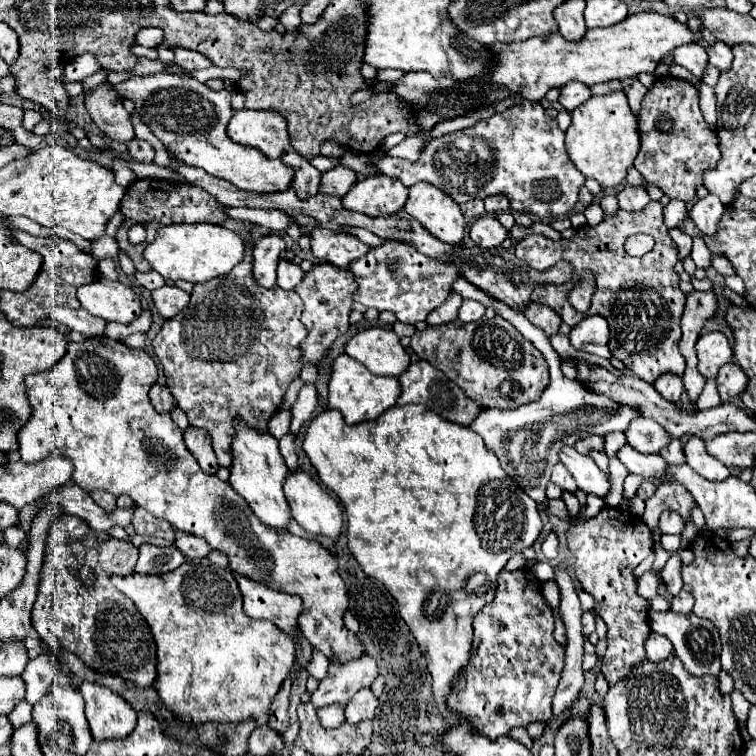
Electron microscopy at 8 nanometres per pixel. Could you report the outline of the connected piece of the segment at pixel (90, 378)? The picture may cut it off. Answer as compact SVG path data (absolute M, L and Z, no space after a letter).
M89 337L81 343L69 343L67 355L53 367L53 371L47 375L35 373L25 377L33 415L19 431L21 461L37 463L49 453L63 453L63 457L73 463L71 481L83 491L91 493L103 489L117 497L129 495L137 507L147 509L153 517L169 521L177 531L203 537L213 549L225 553L231 571L263 581L277 591L299 595L303 599L299 629L329 661L349 663L351 659L365 655L357 635L343 623L349 601L345 583L337 573L337 557L315 541L293 537L289 531L279 533L265 527L229 483L221 481L217 475L205 475L193 455L189 455L189 449L183 443L183 431L171 421L171 415L153 409L147 393L155 381L157 365L143 349L131 349L125 343L107 337Z

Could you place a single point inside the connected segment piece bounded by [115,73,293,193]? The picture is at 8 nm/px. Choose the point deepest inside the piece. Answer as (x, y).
(191, 120)

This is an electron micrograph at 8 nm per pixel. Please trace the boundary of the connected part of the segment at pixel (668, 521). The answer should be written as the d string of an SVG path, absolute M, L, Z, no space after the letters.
M663 511L661 513L661 519L659 519L659 531L661 533L681 535L683 529L685 529L685 521L681 519L681 515L677 515L675 511Z

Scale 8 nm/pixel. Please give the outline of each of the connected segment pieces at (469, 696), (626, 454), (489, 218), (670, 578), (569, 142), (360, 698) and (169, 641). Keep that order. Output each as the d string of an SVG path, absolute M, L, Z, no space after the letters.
M523 567L511 573L501 571L495 599L475 615L475 639L473 639L471 659L465 667L465 687L453 689L449 693L447 699L449 709L461 713L465 719L469 719L475 725L477 733L489 739L507 735L513 727L527 727L533 721L549 723L553 719L551 699L561 679L561 671L565 663L563 661L565 651L553 639L553 627L555 627L553 611L543 599L541 589L537 585L537 577L531 573L531 569Z
M625 445L621 451L617 451L617 459L629 469L629 473L643 475L643 477L661 477L665 475L667 463L659 455L641 455L633 447Z
M483 215L479 217L469 231L469 237L483 249L493 249L497 245L501 245L507 237L509 231L493 217L493 215Z
M673 553L669 557L669 561L667 561L667 565L661 571L663 583L665 583L665 587L667 587L667 591L669 591L671 597L675 597L681 591L681 587L683 587L683 581L681 581L679 571L681 571L681 559L677 557L677 553Z
M623 91L607 95L591 95L585 103L571 111L571 125L565 131L565 147L577 169L595 179L603 189L621 185L627 177L627 169L633 165L639 153L639 131L635 115L629 109Z
M365 687L365 689L357 691L357 695L345 707L347 723L357 725L363 719L373 719L375 717L375 709L377 709L377 699L375 699L373 691L369 687Z
M185 561L177 571L165 575L127 575L113 577L113 585L125 593L149 623L157 645L157 679L153 687L163 705L185 725L239 723L255 717L267 725L273 697L281 689L295 659L295 645L289 635L277 631L273 623L245 615L237 581L229 569L217 569L203 561Z

